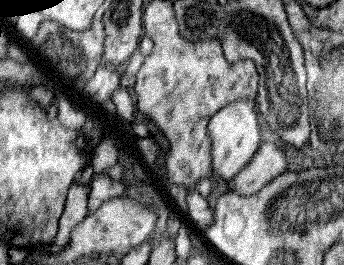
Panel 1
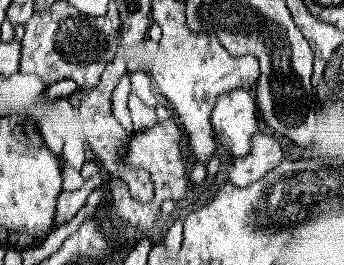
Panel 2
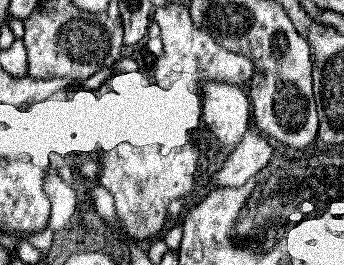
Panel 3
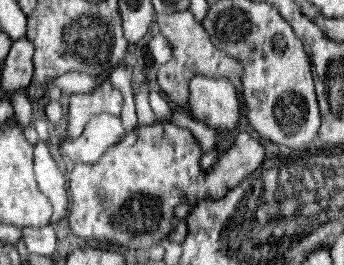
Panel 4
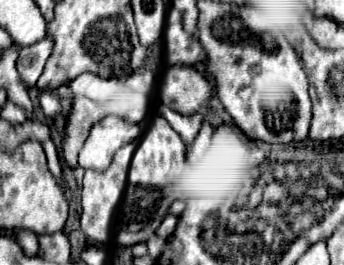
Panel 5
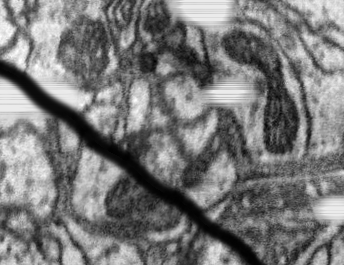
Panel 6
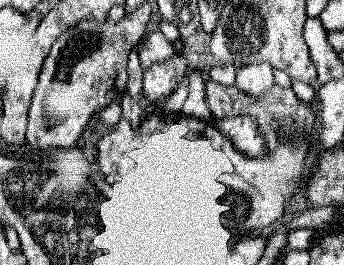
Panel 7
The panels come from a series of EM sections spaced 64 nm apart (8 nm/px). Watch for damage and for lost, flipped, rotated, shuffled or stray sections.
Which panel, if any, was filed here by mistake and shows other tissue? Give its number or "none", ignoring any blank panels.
none

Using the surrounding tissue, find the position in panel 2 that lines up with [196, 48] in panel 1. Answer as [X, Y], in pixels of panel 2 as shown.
[202, 41]

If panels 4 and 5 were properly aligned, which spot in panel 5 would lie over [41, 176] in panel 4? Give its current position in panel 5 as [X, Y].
[58, 182]

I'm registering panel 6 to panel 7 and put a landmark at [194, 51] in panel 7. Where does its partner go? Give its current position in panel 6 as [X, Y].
[139, 65]

